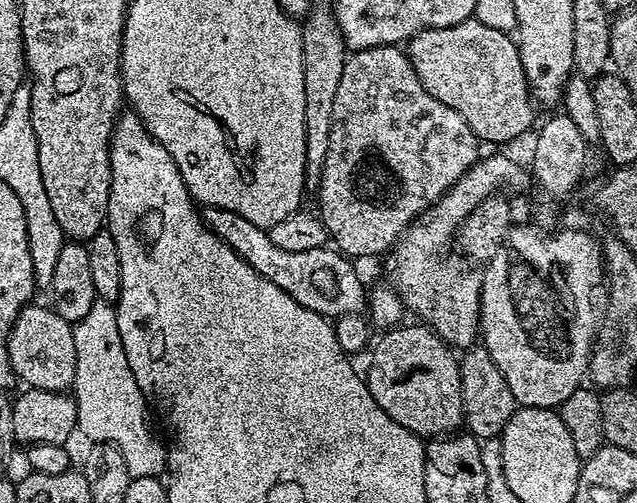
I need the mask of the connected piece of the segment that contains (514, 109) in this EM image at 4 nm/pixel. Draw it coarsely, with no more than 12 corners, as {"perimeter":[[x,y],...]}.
{"perimeter":[[473,18],[406,51],[477,140],[508,144],[537,109],[519,43]]}

